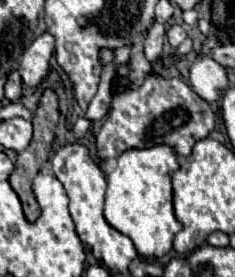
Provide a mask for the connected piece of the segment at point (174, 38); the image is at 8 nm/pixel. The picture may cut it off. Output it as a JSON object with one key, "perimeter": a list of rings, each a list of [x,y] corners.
{"perimeter":[[[172,25],[172,27],[168,29],[168,33],[166,33],[166,39],[168,39],[168,43],[172,45],[172,49],[176,49],[186,37],[188,37],[188,35],[186,35],[186,31],[184,31],[180,25]]]}

